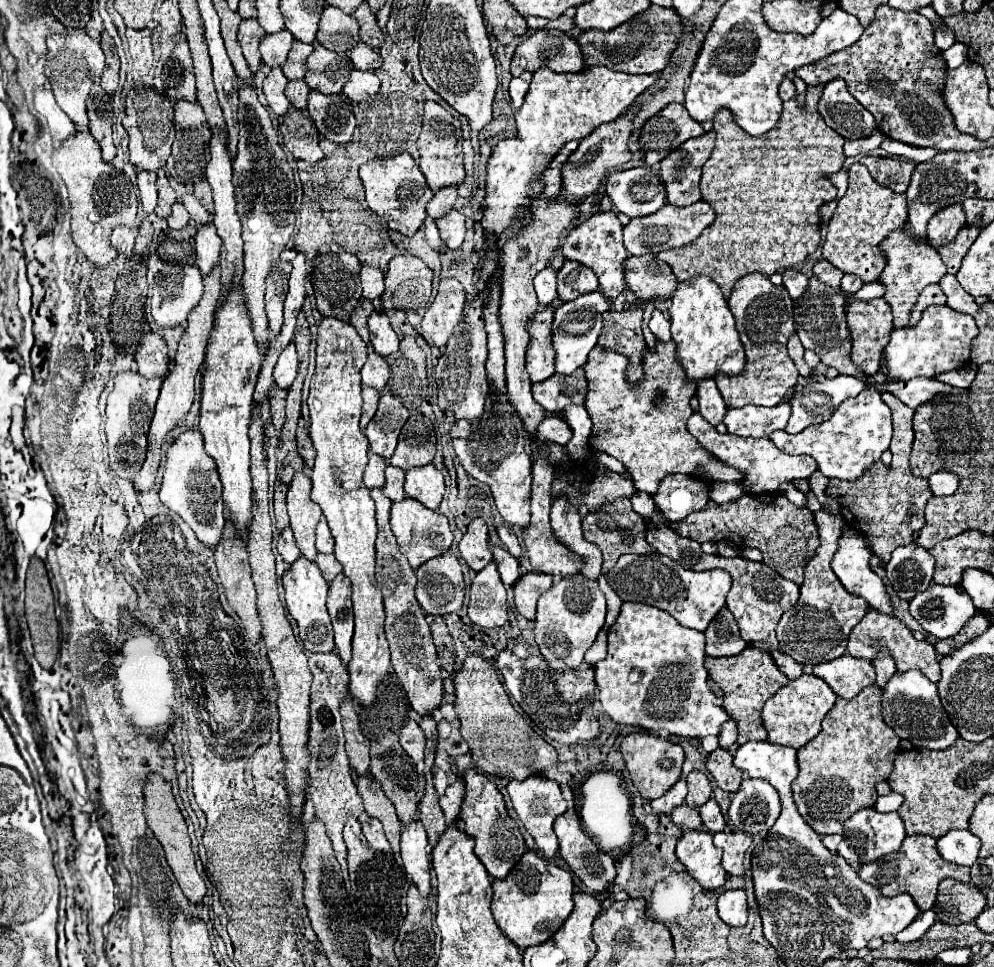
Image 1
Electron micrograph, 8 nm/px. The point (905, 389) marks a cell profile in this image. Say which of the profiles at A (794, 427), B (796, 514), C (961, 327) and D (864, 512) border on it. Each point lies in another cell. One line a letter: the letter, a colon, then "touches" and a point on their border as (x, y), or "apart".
A: touches (876, 382)
B: apart
C: touches (911, 378)
D: touches (898, 399)

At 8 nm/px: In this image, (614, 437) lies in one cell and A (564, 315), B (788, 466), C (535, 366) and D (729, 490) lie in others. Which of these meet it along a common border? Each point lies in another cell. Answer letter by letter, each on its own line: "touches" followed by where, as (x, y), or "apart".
A: touches (587, 356)
B: touches (711, 452)
C: apart
D: touches (726, 481)

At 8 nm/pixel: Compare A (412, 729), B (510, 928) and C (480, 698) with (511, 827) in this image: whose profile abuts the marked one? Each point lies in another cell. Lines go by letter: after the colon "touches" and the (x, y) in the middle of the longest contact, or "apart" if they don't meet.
A: apart
B: touches (512, 867)
C: touches (479, 770)

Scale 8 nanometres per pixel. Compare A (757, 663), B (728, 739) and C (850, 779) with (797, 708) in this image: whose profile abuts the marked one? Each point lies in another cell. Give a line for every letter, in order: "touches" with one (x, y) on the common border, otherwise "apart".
A: touches (763, 706)
B: apart
C: touches (820, 725)

